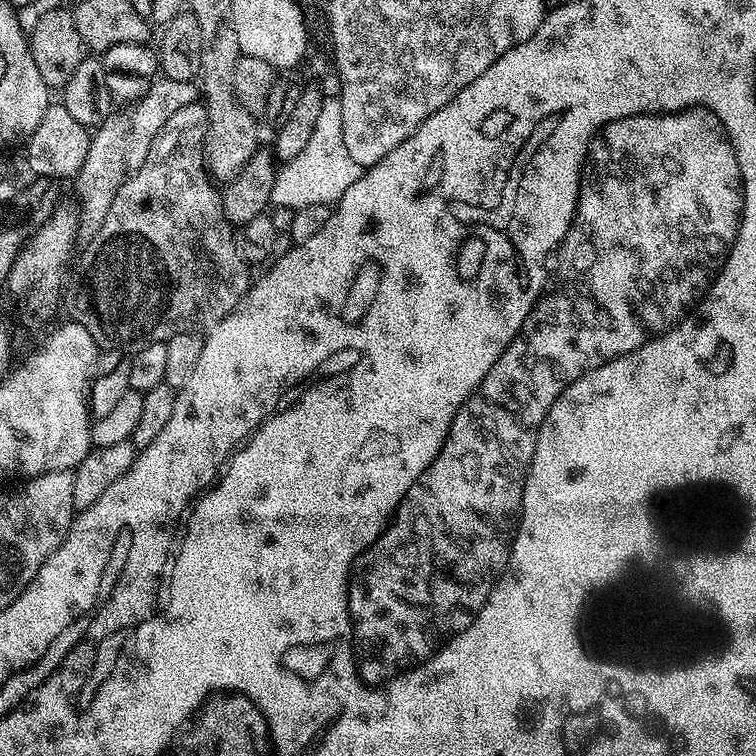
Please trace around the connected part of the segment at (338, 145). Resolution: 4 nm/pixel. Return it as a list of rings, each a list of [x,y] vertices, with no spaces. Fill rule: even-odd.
[[[325,99],[322,114],[318,114],[318,123],[314,126],[314,134],[310,134],[310,142],[302,149],[302,154],[293,160],[285,160],[279,165],[284,171],[284,176],[278,172],[274,178],[272,191],[272,204],[275,207],[295,210],[306,206],[326,204],[335,205],[336,201],[354,186],[352,176],[359,178],[362,169],[358,162],[352,164],[349,152],[344,152],[346,142],[342,138],[342,106],[339,99]]]

